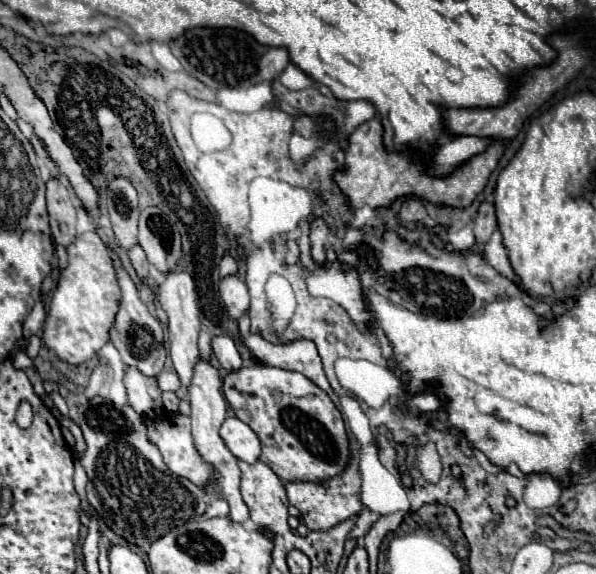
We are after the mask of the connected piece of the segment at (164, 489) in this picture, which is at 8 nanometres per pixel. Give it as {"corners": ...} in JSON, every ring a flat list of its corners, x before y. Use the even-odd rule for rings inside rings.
{"corners":[[95,398,89,400,87,408,79,408,75,422,87,444,85,452,77,452,89,478,87,500,103,522,131,546,151,546,175,526,205,514,205,490,173,474,163,464,159,448,147,438,143,418,129,404,125,404,121,412,109,400]]}

